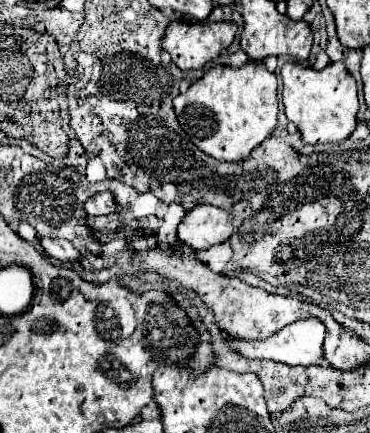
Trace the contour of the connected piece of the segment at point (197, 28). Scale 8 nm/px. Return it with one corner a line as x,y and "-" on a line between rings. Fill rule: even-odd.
172,21
164,33
162,39
162,49
170,53
172,61
182,69
202,69
206,63
216,59
222,51
230,47
236,35
236,25
222,21
222,23
188,23
188,21

